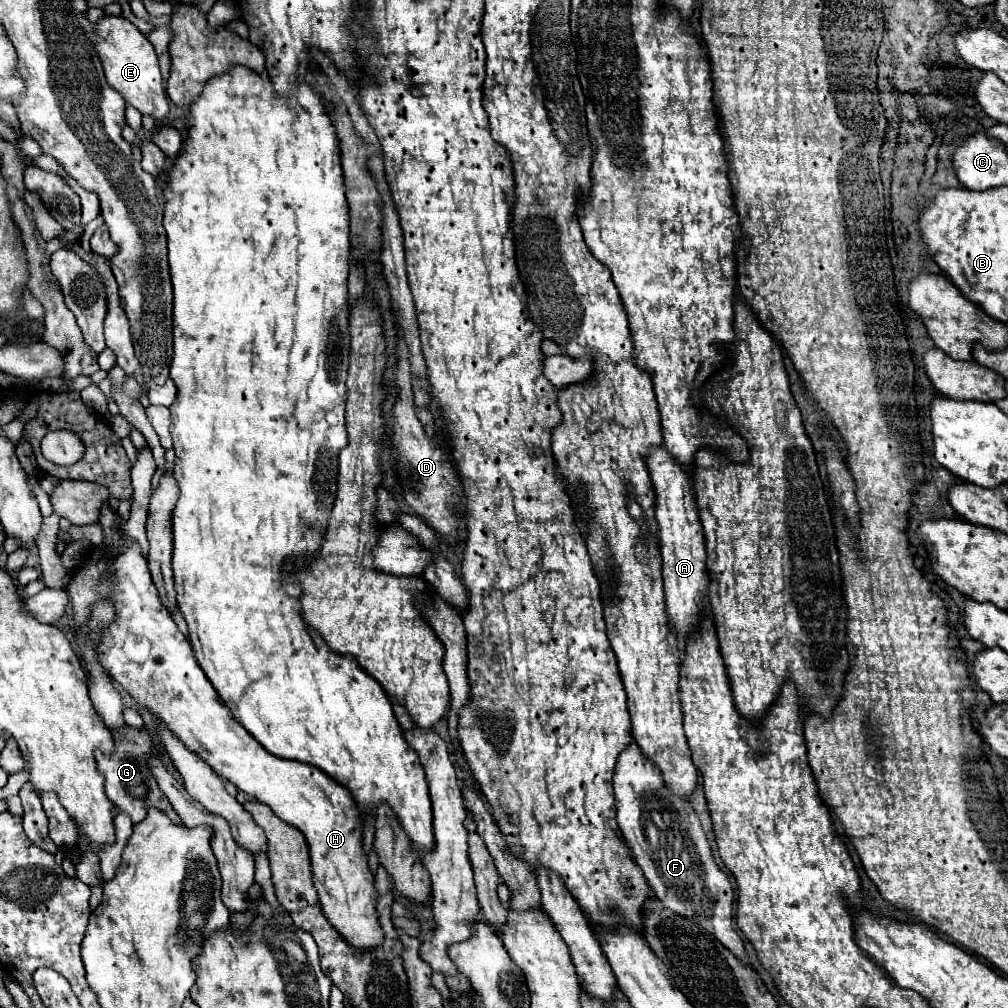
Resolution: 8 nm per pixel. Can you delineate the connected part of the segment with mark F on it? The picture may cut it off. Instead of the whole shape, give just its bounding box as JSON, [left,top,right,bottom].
[613,742,747,962]

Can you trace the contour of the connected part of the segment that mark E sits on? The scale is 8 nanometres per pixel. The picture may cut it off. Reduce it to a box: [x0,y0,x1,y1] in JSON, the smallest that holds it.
[93,16,169,120]

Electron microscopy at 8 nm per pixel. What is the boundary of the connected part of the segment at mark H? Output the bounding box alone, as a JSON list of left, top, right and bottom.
[67,504,381,948]

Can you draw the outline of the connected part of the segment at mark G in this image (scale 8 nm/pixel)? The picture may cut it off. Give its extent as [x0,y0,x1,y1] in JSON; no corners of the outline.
[95,726,159,822]

